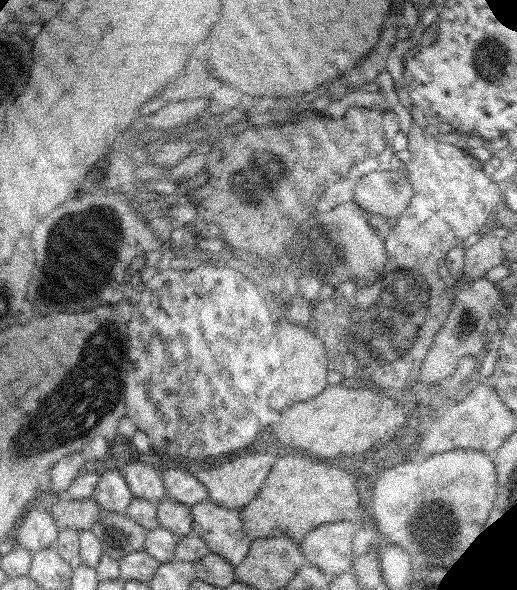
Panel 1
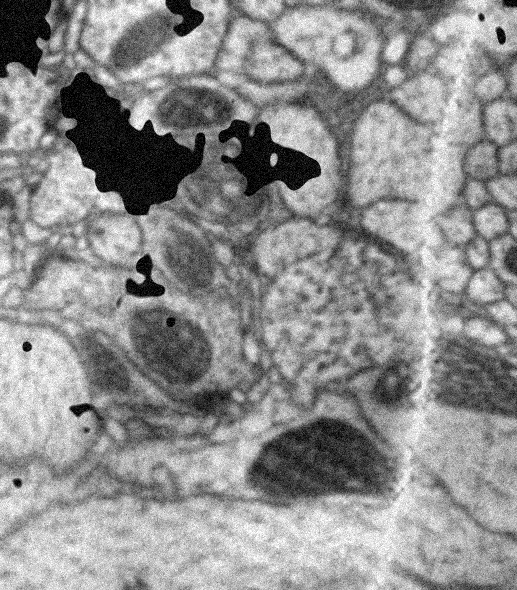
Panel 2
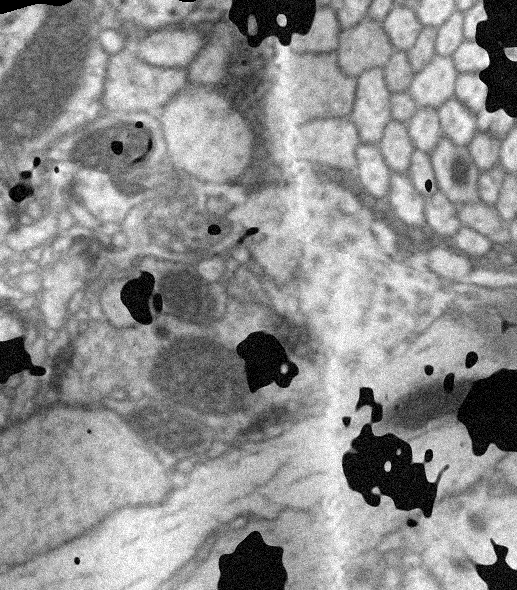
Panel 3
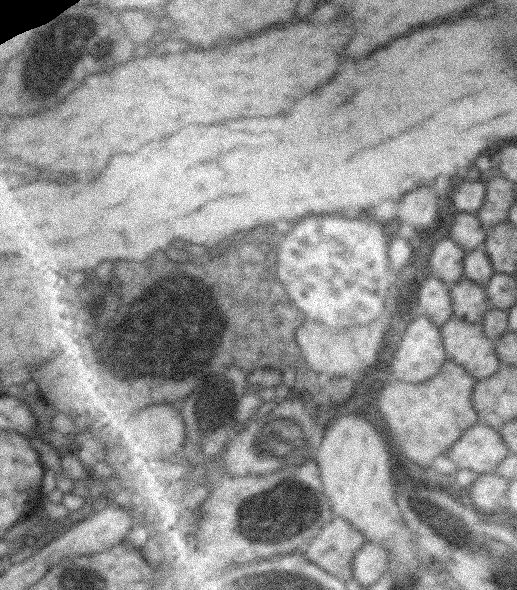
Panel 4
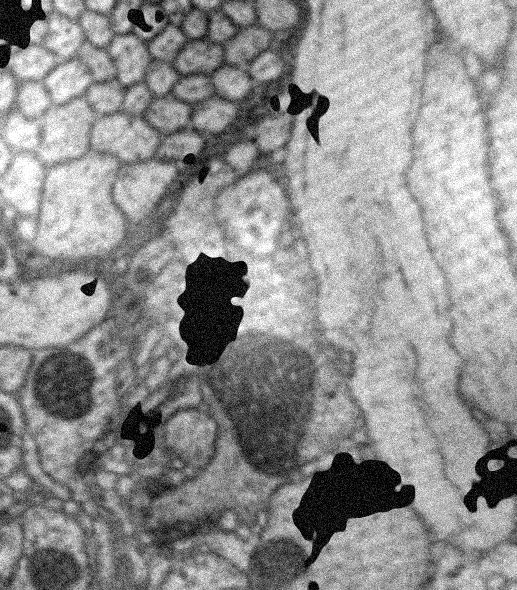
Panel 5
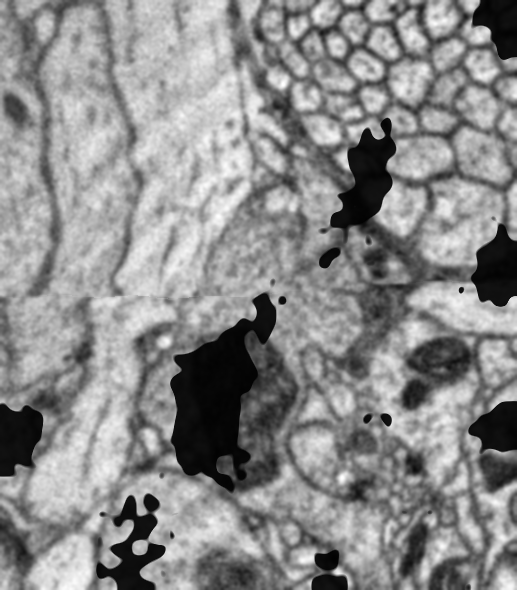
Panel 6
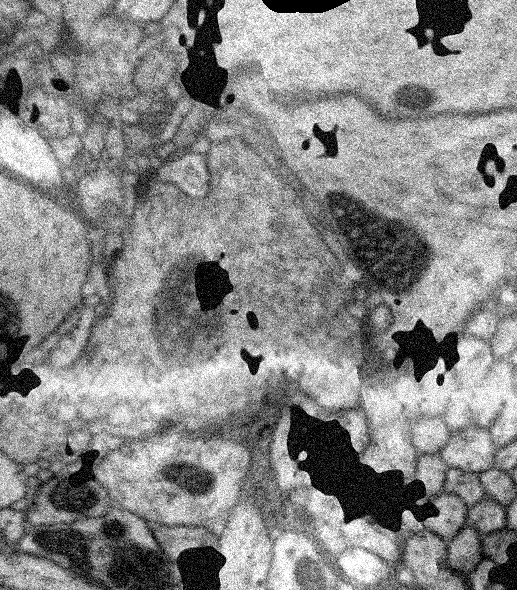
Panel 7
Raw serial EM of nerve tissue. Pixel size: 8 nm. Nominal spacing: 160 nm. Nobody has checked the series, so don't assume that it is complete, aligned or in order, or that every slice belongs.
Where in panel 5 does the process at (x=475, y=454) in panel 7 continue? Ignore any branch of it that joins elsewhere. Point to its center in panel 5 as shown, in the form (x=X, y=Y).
(x=131, y=56)

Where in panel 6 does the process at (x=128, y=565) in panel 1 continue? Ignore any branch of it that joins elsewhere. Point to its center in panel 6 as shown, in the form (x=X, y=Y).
(x=364, y=67)

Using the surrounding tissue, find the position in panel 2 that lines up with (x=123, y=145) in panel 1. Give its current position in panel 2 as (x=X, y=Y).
(x=187, y=499)

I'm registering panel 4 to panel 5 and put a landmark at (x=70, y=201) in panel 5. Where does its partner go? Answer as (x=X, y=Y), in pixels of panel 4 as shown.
(x=437, y=425)

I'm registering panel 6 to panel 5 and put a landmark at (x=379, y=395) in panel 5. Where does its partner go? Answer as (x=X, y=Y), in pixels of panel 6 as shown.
(x=132, y=382)

